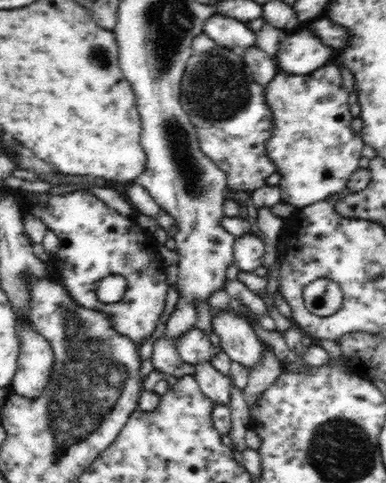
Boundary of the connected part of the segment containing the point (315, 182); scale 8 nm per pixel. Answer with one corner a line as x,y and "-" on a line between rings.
335,62
324,64
308,76
285,73
277,68
276,76
265,85
265,102
270,108
274,122
273,133
265,145
265,151
281,176
278,184
281,200
294,205
298,210
340,192
360,168
359,159
362,157
361,151
365,143
351,128
354,118
350,112
349,94
343,86
338,65

